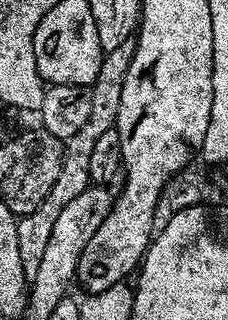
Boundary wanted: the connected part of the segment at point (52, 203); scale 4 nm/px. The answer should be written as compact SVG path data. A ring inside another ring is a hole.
M128 40L124 41L115 51L102 56L99 75L95 75L91 86L91 116L76 135L71 135L71 139L64 142L63 167L59 169L59 179L55 179L55 187L47 191L47 199L43 199L43 203L39 203L35 211L31 211L17 222L19 258L26 278L31 279L35 271L39 271L39 262L43 259L51 231L61 212L67 208L67 203L71 203L71 199L76 199L78 195L83 195L83 191L91 184L89 180L91 150L95 147L95 142L102 137L103 131L111 131L117 124L119 103L123 103L123 83L127 79L127 71L131 67L131 59L134 55L135 44L132 40Z

